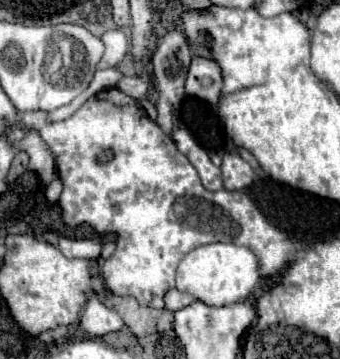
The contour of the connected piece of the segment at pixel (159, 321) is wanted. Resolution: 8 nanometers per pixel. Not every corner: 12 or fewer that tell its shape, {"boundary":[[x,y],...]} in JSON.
{"boundary":[[108,294],[116,310],[136,336],[172,330],[166,308],[142,308],[130,296]]}

